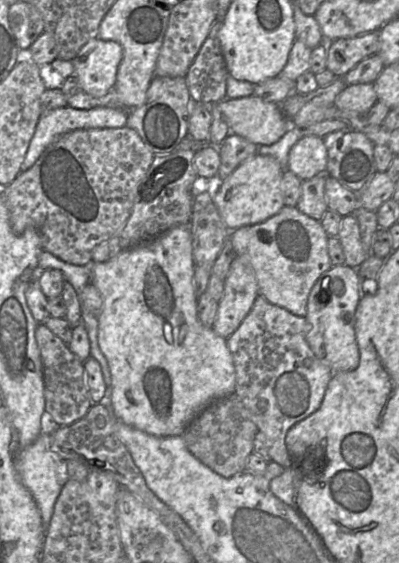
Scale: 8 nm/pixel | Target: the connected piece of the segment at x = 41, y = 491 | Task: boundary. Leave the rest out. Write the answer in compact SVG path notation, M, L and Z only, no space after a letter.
M41 433L31 445L20 451L16 458L19 479L34 498L45 530L62 489L58 482L58 466L61 461L67 461L51 450L50 435Z

